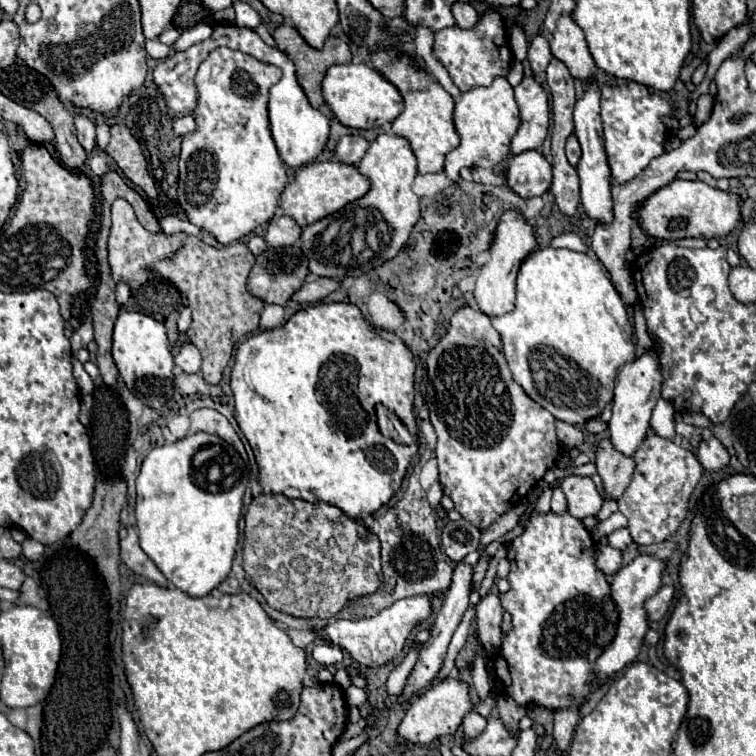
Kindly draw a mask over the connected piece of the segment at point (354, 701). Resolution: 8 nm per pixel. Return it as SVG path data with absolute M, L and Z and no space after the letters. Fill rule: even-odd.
M350 686L346 692L346 702L350 706L362 706L366 702L366 692L362 688L356 688L356 686Z

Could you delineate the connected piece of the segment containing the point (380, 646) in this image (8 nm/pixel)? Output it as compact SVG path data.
M422 594L422 596L410 596L410 598L402 598L398 602L394 602L392 606L384 608L382 612L378 612L372 618L362 618L362 620L334 620L322 628L314 628L316 636L322 638L324 642L336 644L344 650L348 650L348 654L362 666L368 668L380 668L386 666L388 662L392 662L404 648L404 642L408 638L408 634L412 632L412 628L426 620L432 612L432 594Z

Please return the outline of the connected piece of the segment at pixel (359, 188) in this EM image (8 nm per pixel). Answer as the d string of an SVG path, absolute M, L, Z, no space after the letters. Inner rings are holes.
M326 160L326 162L312 162L300 168L296 174L296 182L286 186L280 200L284 214L296 218L296 222L300 222L300 226L304 228L324 216L338 212L346 204L362 198L368 190L370 190L370 180L368 176L360 174L356 166L338 160Z

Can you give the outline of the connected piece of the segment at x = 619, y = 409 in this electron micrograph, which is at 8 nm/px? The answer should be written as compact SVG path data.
M648 350L642 356L618 368L614 402L612 402L612 418L608 422L608 430L610 430L612 444L622 454L632 456L644 442L650 428L650 414L660 398L660 388L662 388L662 374L660 374L658 354L654 350Z

